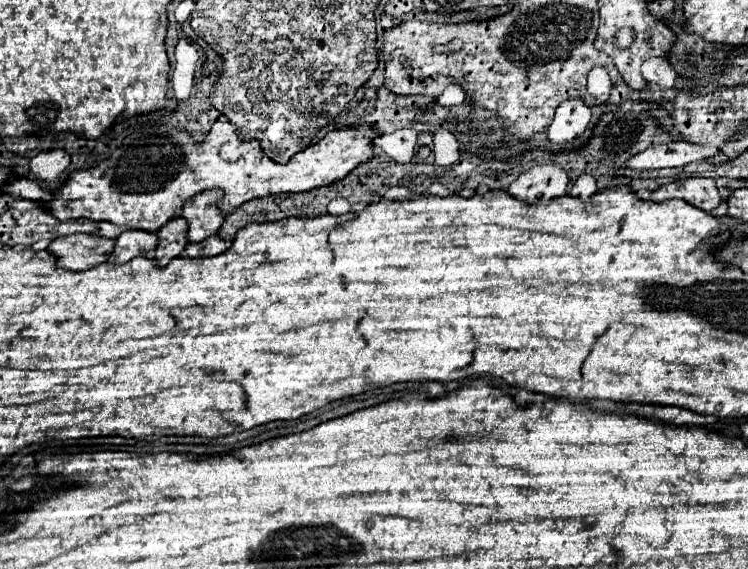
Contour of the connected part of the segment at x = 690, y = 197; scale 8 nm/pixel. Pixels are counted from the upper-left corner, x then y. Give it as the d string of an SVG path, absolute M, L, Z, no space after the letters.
M701 177L677 179L651 193L651 201L661 203L667 199L683 199L703 211L713 211L721 201L719 191L715 187L715 179L701 179Z

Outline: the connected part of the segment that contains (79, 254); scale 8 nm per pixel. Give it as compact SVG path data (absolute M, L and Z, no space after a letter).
M87 233L57 237L49 245L49 249L59 257L57 267L69 271L87 271L109 261L113 247L115 241Z

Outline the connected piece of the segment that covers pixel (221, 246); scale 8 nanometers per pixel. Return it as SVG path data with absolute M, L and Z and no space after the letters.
M211 235L211 237L207 237L205 241L189 243L187 249L185 249L185 255L187 255L187 257L193 257L193 259L215 257L215 255L223 253L225 249L227 249L227 243L225 243L219 235Z

